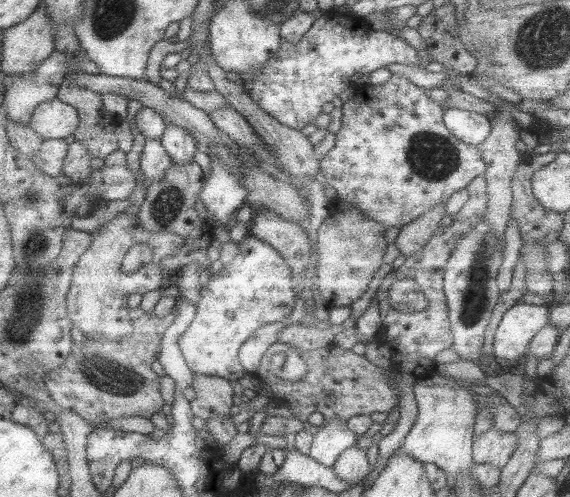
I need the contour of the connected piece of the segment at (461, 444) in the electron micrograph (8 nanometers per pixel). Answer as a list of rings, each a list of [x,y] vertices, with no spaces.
[[[455,378],[440,385],[414,384],[417,415],[399,450],[412,460],[436,465],[446,475],[467,474],[474,462],[471,459],[472,427],[476,414],[476,394],[455,382]]]

